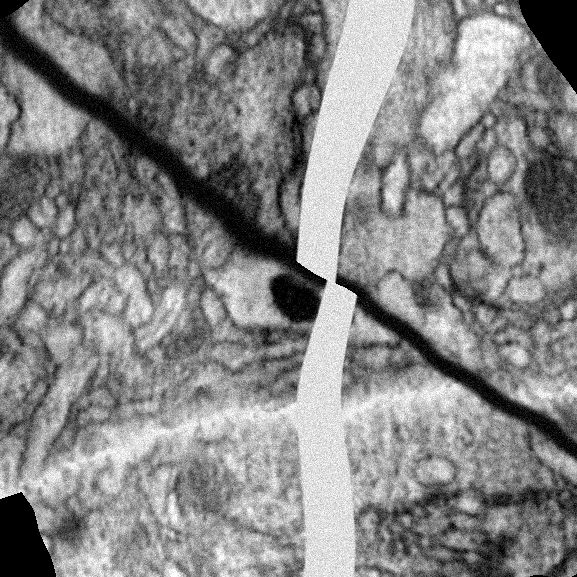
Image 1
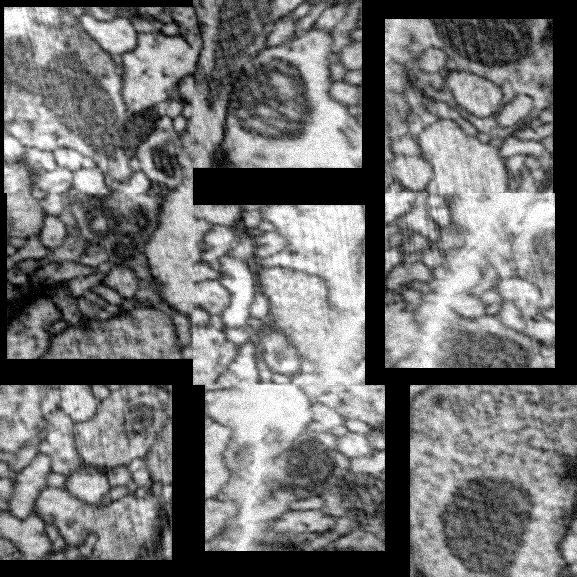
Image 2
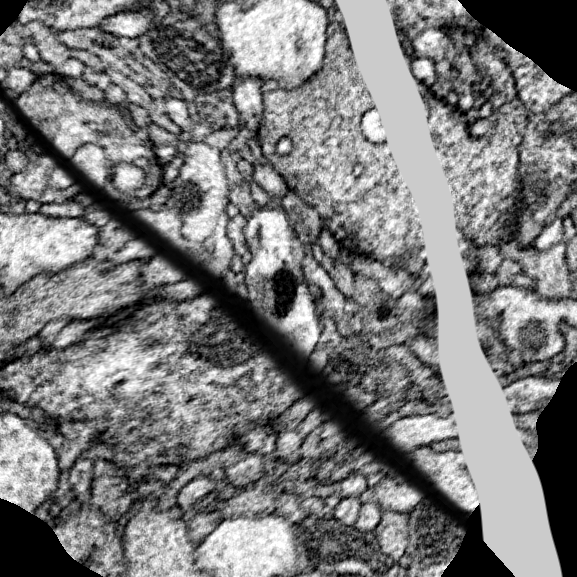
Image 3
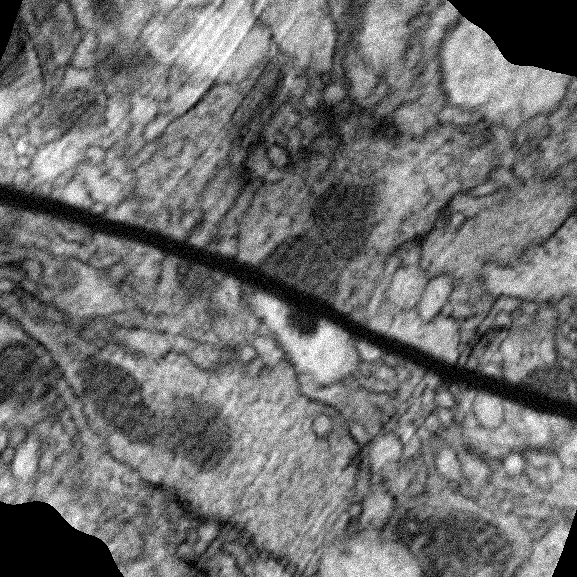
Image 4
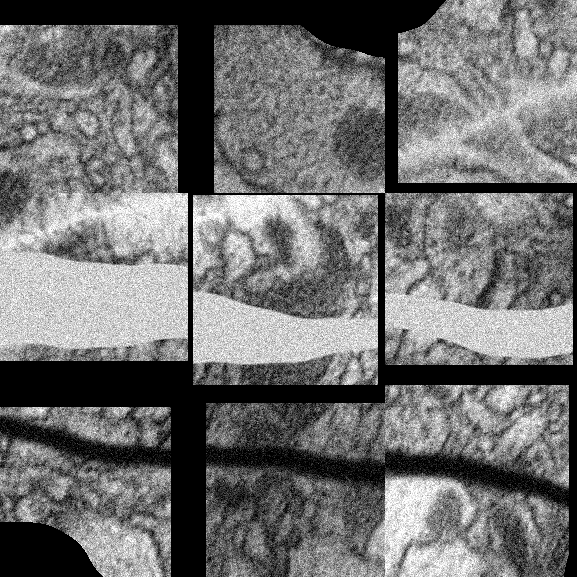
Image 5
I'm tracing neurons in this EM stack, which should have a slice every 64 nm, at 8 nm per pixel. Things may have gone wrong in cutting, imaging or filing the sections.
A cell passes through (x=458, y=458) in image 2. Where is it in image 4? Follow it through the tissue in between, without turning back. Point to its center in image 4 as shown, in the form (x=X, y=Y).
(x=242, y=452)

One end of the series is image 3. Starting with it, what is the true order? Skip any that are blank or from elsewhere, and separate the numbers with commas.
3, 1, 4, 5, 2

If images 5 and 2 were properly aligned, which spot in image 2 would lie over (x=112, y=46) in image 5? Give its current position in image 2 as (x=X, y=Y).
(x=130, y=250)

